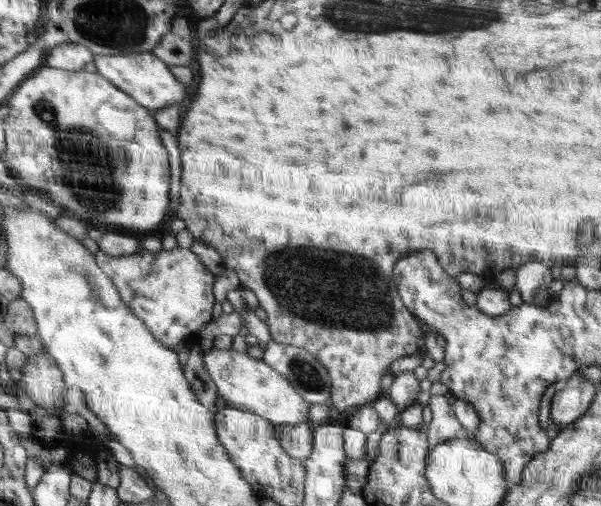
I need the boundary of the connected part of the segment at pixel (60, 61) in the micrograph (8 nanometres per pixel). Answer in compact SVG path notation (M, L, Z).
M67 43L53 47L50 54L45 55L43 65L56 69L80 71L93 60L93 56L94 54L85 45Z

